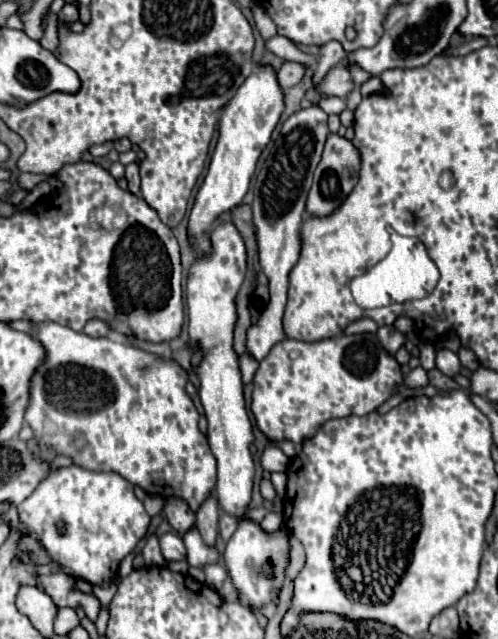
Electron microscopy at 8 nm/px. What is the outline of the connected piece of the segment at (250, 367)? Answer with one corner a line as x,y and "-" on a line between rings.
244,354
240,358
240,374
242,374
242,382
244,384
250,384
252,382
252,376
254,376
256,368
258,368
258,362
254,358
250,358
248,354

